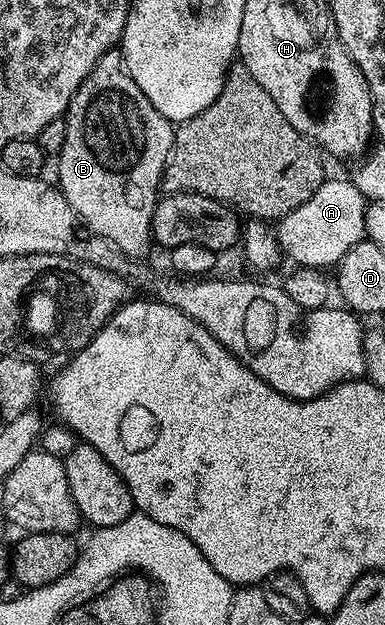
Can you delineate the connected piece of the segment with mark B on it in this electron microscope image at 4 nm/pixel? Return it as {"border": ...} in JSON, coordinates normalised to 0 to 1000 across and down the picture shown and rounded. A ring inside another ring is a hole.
{"border":[[[309,78],[275,82],[242,104],[231,123],[200,142],[184,166],[174,170],[174,211],[169,232],[148,251],[153,261],[153,286],[148,298],[179,328],[195,336],[197,346],[242,373],[262,373],[314,398],[338,414],[371,411],[397,395],[392,355],[397,334],[418,317],[423,272],[434,256],[444,253],[444,226],[449,198],[431,190],[356,142],[356,130],[335,123],[330,106],[319,96],[319,83]]]}

